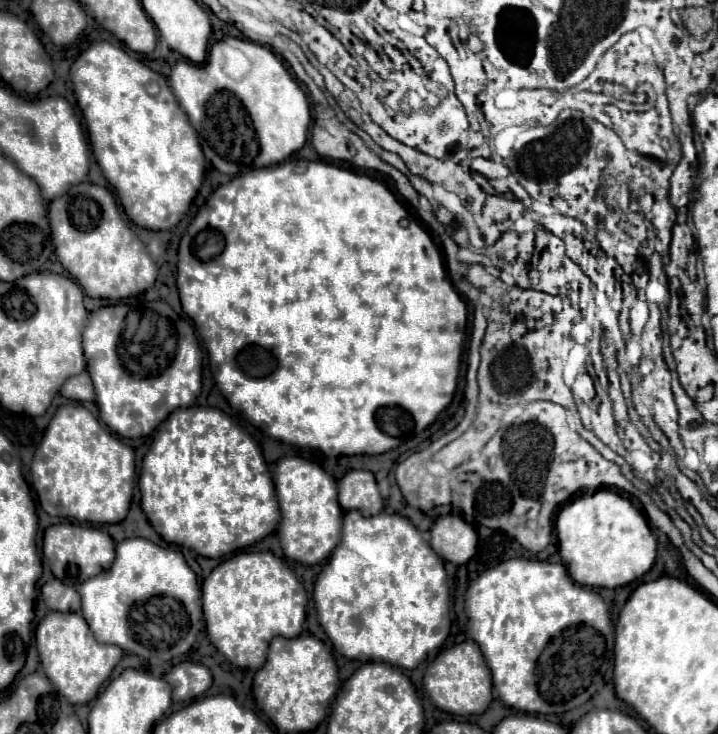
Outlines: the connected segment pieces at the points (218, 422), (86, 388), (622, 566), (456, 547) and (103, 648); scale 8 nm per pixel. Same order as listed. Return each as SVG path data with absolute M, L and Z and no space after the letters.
M213 407L177 409L159 425L159 435L143 457L139 489L141 507L155 531L165 541L189 547L209 559L221 559L227 553L255 545L279 523L275 485L259 445L229 415Z
M85 371L81 375L69 377L61 387L61 395L67 399L73 399L73 401L93 401L95 391L93 391L91 377Z
M597 491L567 503L555 521L559 555L569 575L587 587L621 587L641 579L657 555L653 537L643 513L615 491Z
M457 515L439 517L431 527L433 551L455 565L467 563L477 549L477 533Z
M47 613L47 617L39 623L35 631L35 639L45 675L49 677L57 693L73 705L83 705L95 699L101 685L111 675L113 667L123 657L123 651L119 647L95 641L81 613Z

